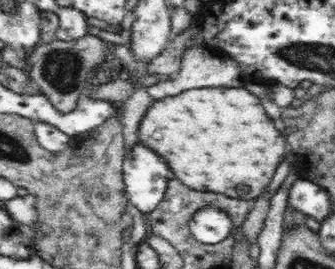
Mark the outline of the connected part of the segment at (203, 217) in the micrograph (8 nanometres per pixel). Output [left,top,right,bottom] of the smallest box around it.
[188,207,233,245]

